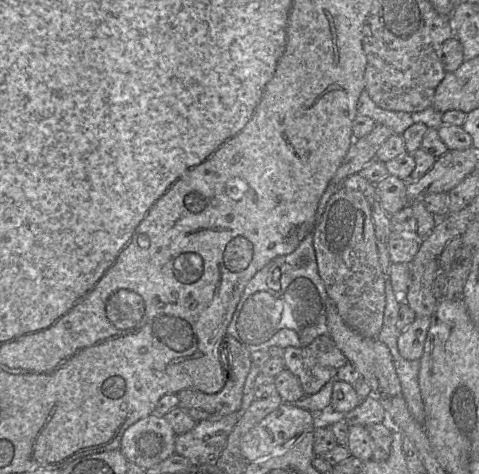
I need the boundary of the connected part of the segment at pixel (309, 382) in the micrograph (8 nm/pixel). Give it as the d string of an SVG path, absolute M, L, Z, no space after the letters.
M328 334L316 337L306 347L285 348L282 359L285 369L298 378L305 396L319 392L348 363Z

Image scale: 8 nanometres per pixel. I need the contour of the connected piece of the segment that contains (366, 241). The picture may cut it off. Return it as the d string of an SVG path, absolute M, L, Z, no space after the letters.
M340 186L328 200L312 238L318 273L339 315L360 335L377 338L383 325L386 279L379 263L371 206L364 192Z

